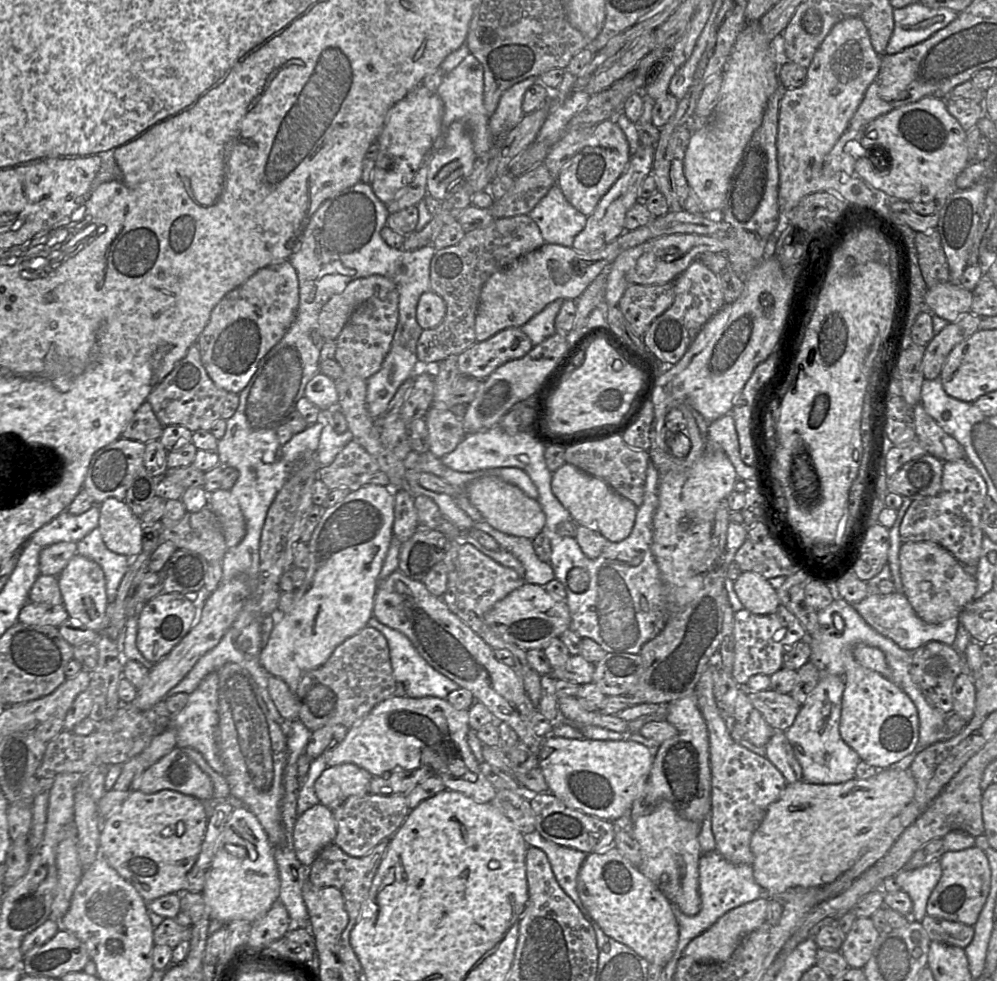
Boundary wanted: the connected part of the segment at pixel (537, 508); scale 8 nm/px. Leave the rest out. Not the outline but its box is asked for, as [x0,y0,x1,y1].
[465,476,546,540]

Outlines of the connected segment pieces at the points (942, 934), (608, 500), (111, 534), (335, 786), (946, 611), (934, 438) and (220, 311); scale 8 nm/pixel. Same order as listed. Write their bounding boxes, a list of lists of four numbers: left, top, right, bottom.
[[921,915,974,946],[551,463,638,542],[98,498,143,559],[315,764,372,810],[899,541,976,624],[914,403,967,461],[196,260,299,394]]

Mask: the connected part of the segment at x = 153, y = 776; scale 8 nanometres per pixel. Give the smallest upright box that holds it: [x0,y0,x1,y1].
[138,748,213,801]

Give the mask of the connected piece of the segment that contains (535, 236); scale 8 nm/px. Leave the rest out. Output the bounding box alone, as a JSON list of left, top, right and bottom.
[417,215,545,366]

